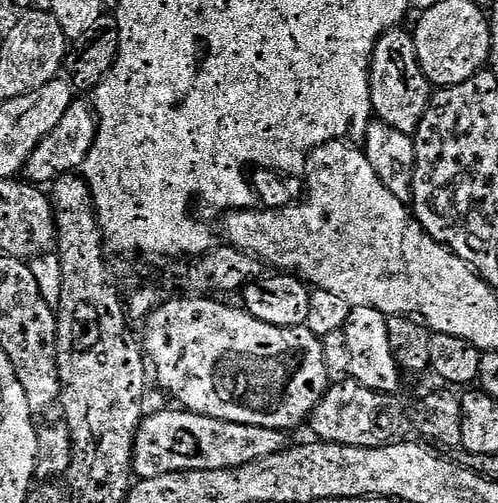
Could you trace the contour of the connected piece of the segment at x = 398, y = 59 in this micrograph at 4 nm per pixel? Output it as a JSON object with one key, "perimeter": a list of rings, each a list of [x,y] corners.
{"perimeter":[[[394,28],[381,35],[377,47],[373,49],[369,87],[376,121],[404,134],[416,135],[429,112],[435,90],[429,85],[427,76],[423,76],[423,68],[419,68],[413,36],[408,29]]]}

